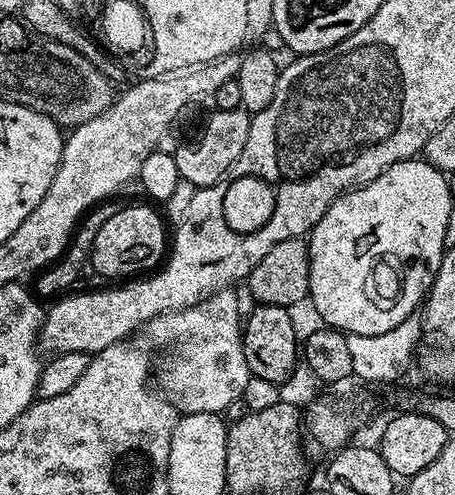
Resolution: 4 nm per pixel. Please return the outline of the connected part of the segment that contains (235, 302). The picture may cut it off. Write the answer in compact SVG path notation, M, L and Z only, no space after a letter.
M219 291L195 307L158 315L146 324L145 331L163 350L163 356L157 359L158 390L180 412L189 415L226 412L226 407L242 400L245 385L253 377L245 361L239 299L233 292Z

